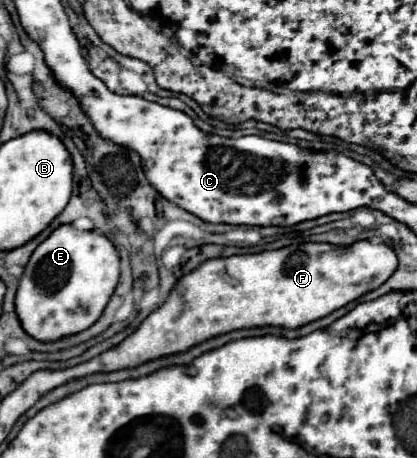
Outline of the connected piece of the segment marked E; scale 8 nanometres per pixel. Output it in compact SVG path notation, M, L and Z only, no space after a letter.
M72 223L56 227L32 253L18 285L16 313L24 331L38 341L56 341L84 331L102 315L118 277L118 249L104 233L80 231Z

